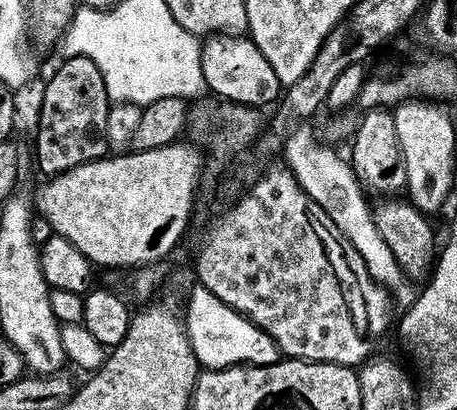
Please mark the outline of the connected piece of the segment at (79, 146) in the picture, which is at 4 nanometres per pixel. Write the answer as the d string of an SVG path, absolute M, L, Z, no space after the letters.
M70 55L61 60L44 87L40 116L36 119L36 163L44 177L60 175L83 163L103 159L110 151L106 137L110 100L102 72L90 57Z

